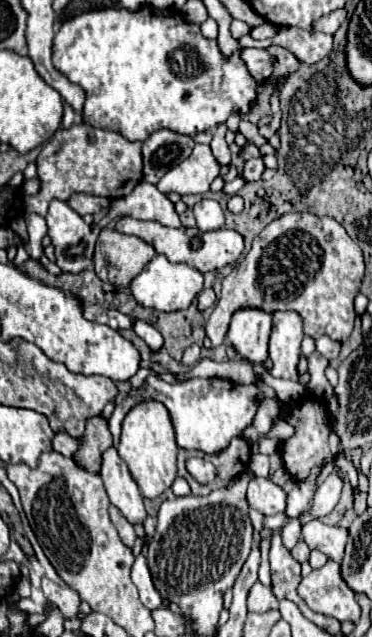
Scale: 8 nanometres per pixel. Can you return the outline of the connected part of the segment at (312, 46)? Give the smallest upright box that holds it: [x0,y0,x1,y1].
[239,27,333,63]

